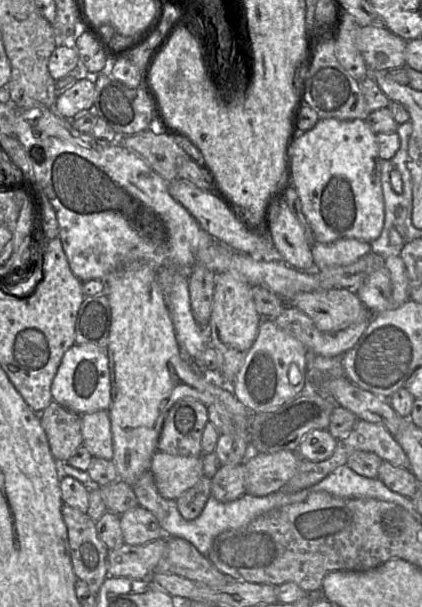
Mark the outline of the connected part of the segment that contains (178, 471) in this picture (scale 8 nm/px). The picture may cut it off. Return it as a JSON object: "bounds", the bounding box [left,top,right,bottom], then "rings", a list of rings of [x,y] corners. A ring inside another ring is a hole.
{"bounds":[150,450,203,500],"rings":[[[157,450],[150,471],[162,497],[177,500],[195,486],[203,473],[202,456],[177,456]]]}

